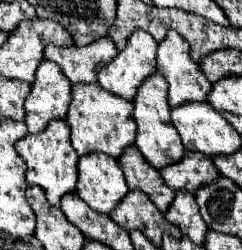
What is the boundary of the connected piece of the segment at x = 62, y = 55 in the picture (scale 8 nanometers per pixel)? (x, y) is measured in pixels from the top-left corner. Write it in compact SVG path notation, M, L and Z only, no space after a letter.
M99 38L89 46L69 48L57 48L53 44L45 46L45 58L57 62L61 72L71 80L71 84L97 82L99 68L111 62L115 56L117 48L109 38Z

